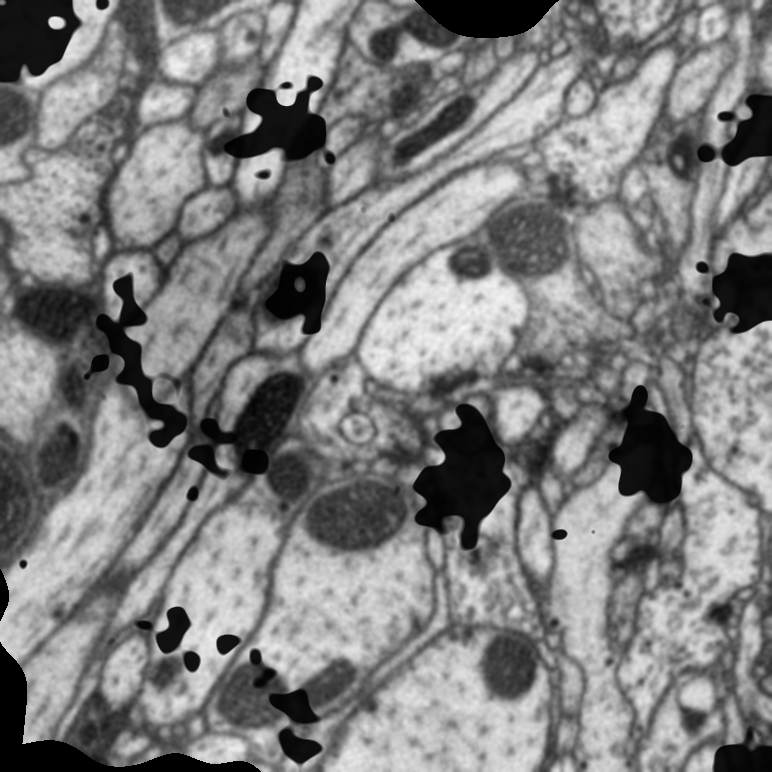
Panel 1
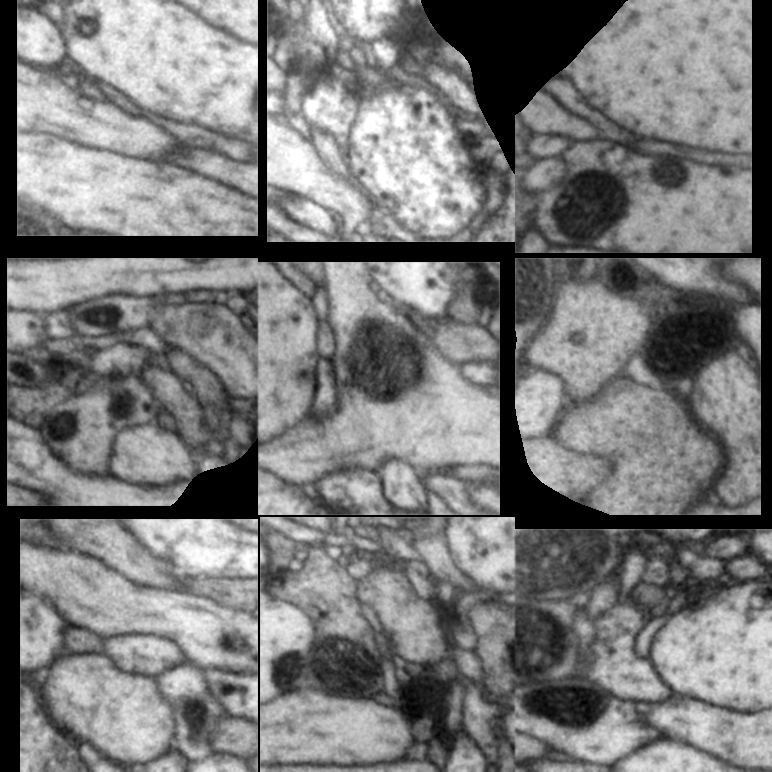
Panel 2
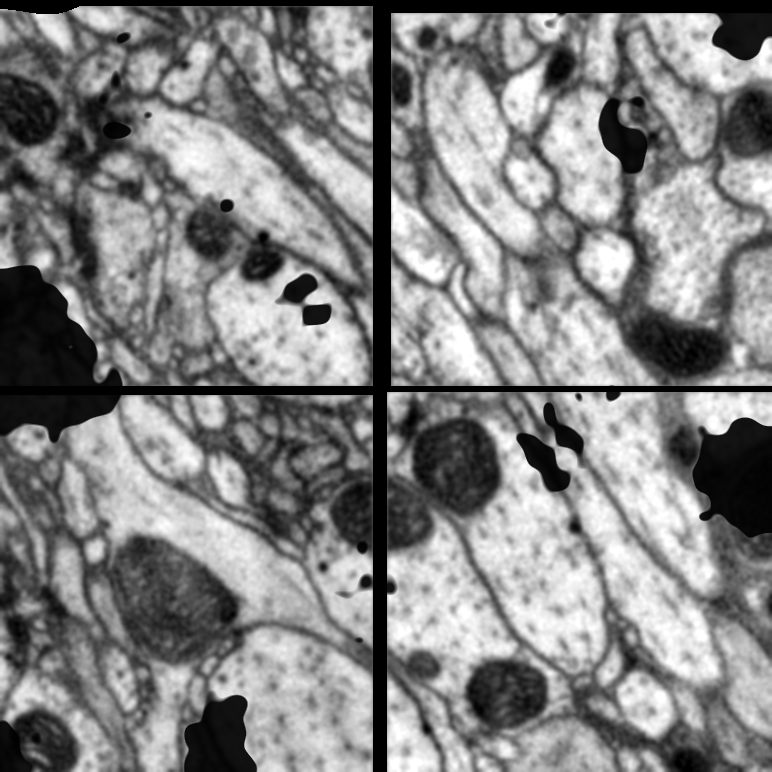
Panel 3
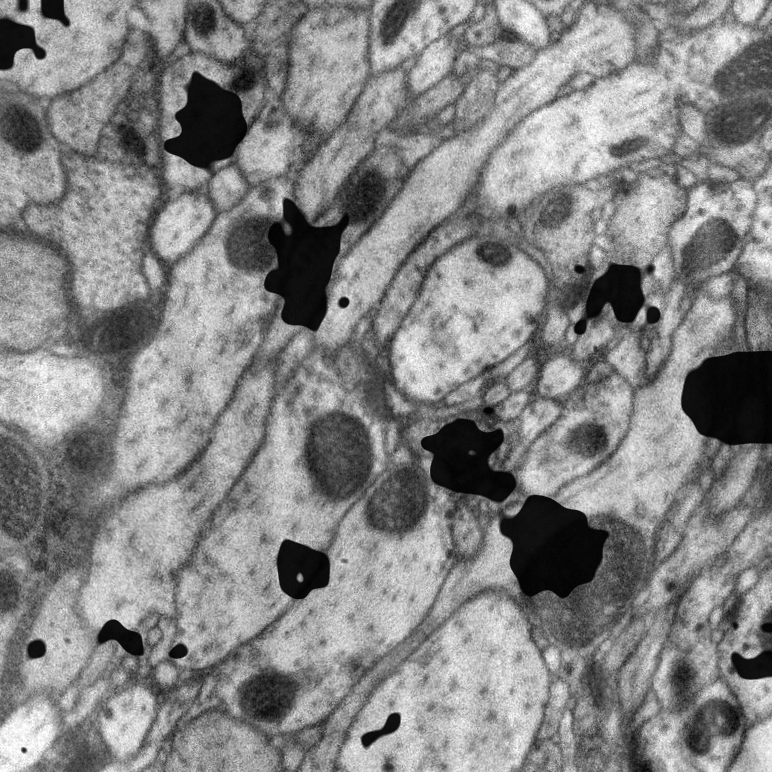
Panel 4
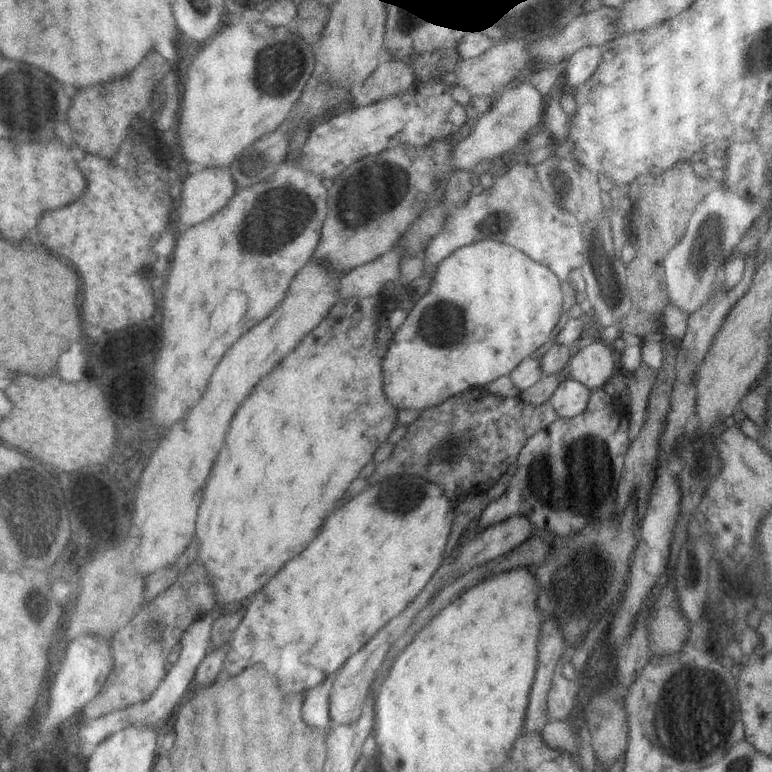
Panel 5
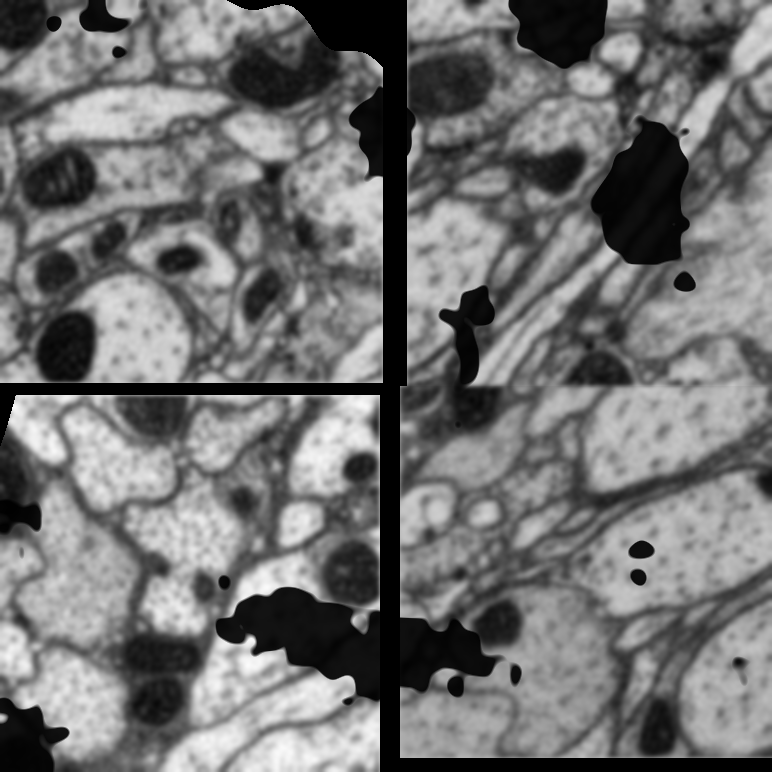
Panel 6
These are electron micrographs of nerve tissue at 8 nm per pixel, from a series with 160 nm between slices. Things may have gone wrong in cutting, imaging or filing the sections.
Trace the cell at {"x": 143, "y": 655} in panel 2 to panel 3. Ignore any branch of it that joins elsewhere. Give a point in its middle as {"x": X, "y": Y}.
{"x": 533, "y": 185}

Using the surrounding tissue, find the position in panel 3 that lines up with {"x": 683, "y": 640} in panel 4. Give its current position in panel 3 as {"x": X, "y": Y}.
{"x": 63, "y": 652}

